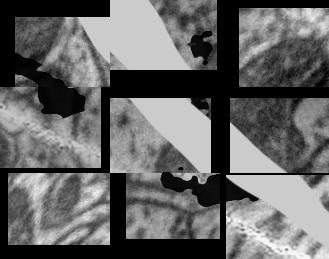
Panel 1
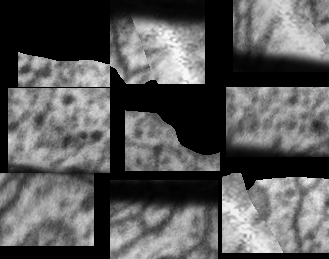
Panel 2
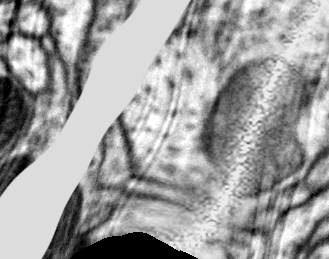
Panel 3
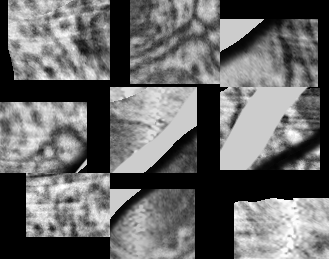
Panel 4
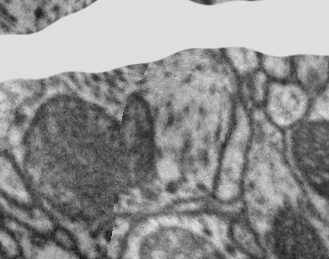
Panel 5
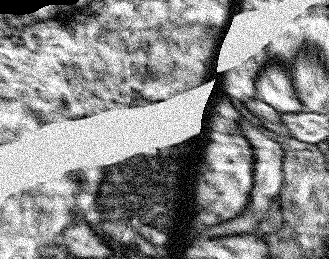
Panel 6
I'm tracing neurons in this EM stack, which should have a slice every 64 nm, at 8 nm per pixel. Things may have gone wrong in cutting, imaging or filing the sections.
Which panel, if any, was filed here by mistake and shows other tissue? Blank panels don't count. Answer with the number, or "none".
none

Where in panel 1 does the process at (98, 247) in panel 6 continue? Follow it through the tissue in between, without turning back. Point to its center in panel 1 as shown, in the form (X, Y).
(326, 163)

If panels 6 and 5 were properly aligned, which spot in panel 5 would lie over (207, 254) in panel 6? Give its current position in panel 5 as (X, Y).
(183, 224)

